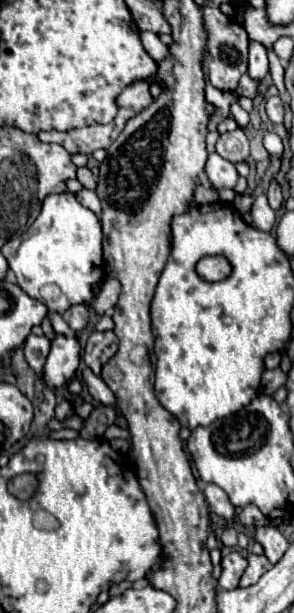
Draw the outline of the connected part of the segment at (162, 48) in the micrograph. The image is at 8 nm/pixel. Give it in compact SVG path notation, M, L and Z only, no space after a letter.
M144 31L140 33L140 39L142 44L144 44L144 50L146 50L156 62L160 62L164 56L168 56L168 48L166 48L166 44L160 42L158 34Z

